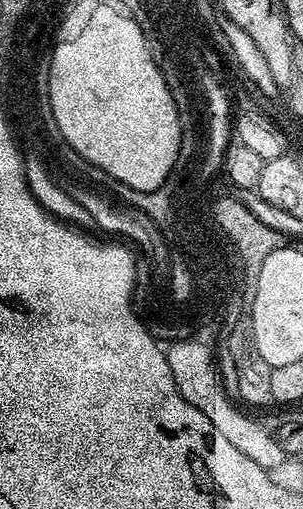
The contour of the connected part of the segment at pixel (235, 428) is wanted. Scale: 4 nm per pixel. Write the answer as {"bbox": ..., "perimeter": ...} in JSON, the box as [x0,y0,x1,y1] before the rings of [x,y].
{"bbox":[165,338,279,464],"perimeter":[[[199,338],[172,339],[166,345],[165,351],[169,370],[173,374],[173,382],[181,394],[181,398],[185,398],[185,402],[189,402],[189,406],[197,406],[197,410],[201,410],[201,414],[205,414],[205,418],[209,418],[209,422],[213,422],[215,429],[229,441],[230,445],[237,444],[239,448],[247,452],[247,455],[259,459],[259,463],[279,464],[279,448],[272,444],[270,437],[261,428],[255,427],[250,420],[244,420],[243,416],[239,416],[234,408],[227,404],[227,400],[224,400],[223,391],[220,391],[219,379],[212,369],[212,363],[217,356],[215,352],[211,353],[209,345],[202,344]]]}

